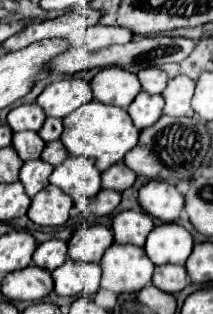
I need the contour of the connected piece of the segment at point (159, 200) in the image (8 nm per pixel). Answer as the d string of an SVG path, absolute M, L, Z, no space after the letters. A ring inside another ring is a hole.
M150 180L140 188L140 206L162 222L176 222L184 208L184 196L164 180Z

